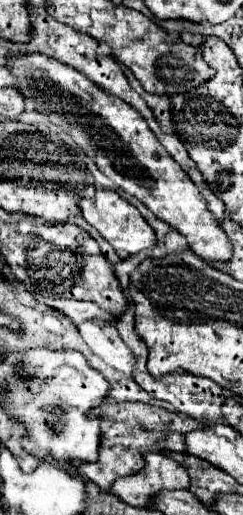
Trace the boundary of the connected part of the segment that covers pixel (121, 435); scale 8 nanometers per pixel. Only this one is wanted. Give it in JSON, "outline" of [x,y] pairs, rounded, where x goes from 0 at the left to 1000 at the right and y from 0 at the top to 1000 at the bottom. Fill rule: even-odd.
{"outline":[[[432,775],[424,786],[366,798],[366,810],[407,810],[407,833],[416,833],[416,868],[407,868],[407,895],[350,899],[350,895],[300,895],[300,903],[383,938],[407,942],[424,957],[449,953],[473,930],[498,930],[514,922],[547,922],[588,903],[588,880],[638,876],[761,876],[761,841],[778,833],[827,833],[835,821],[819,821],[794,810],[745,806],[745,802],[695,802],[679,794],[597,786],[597,783],[481,783]]]}

